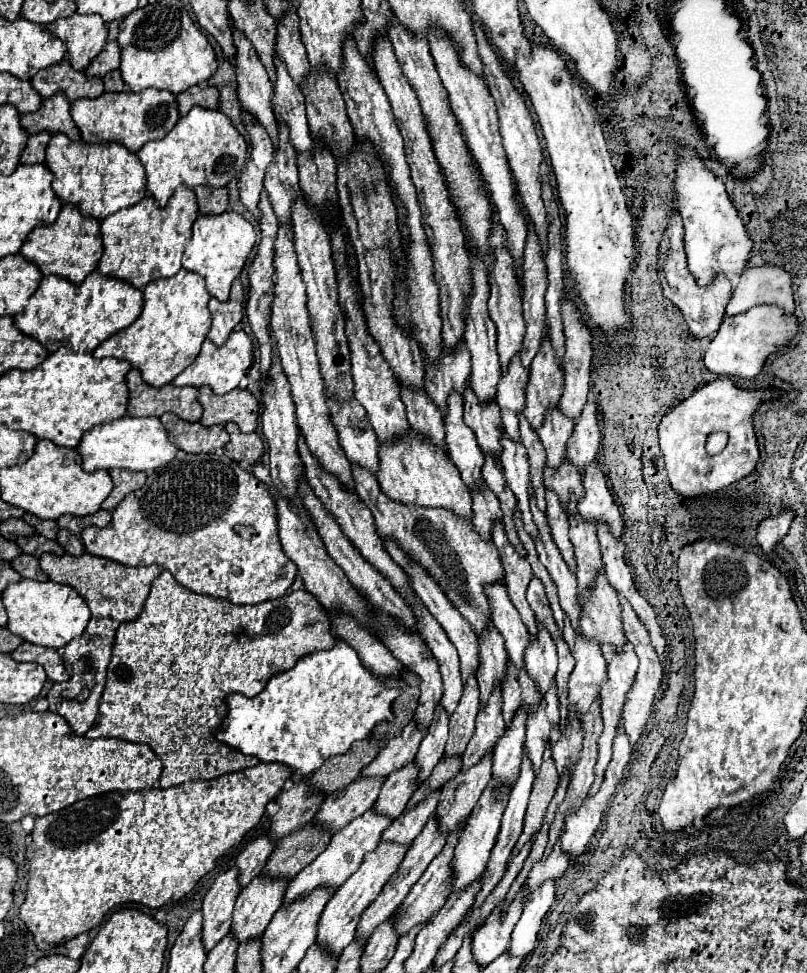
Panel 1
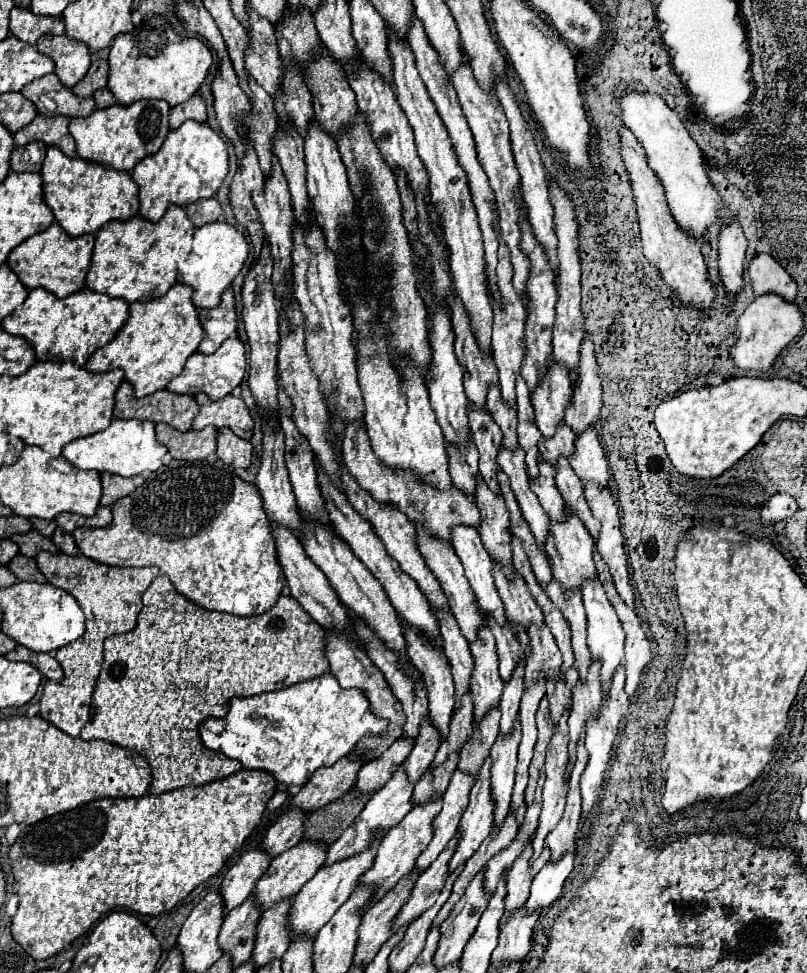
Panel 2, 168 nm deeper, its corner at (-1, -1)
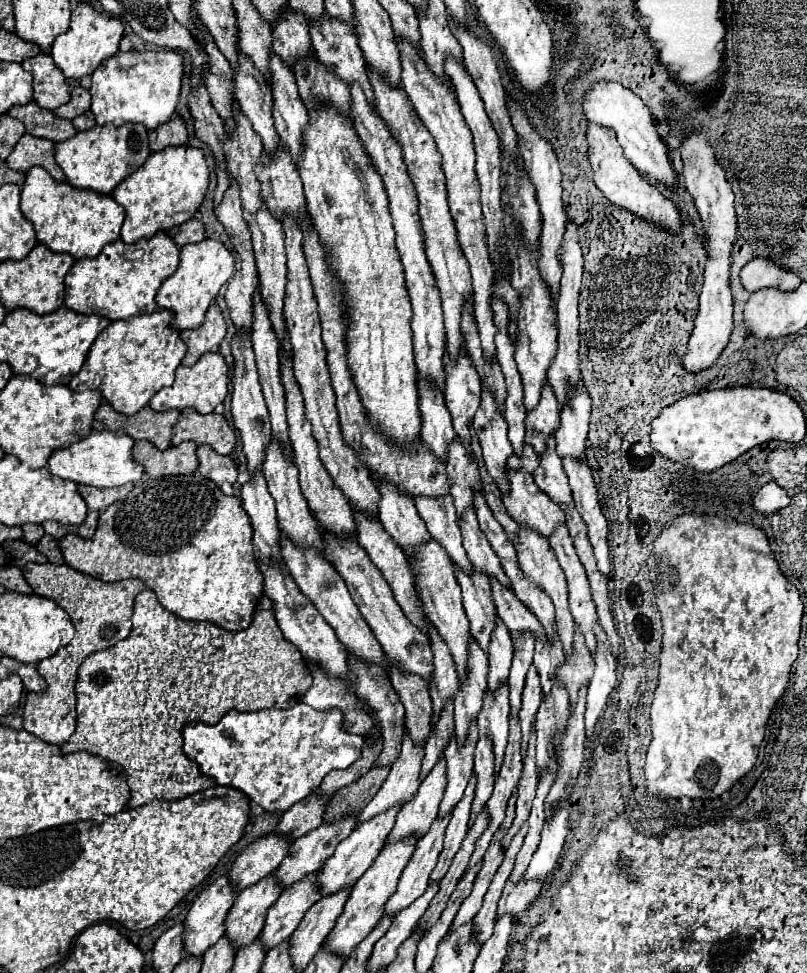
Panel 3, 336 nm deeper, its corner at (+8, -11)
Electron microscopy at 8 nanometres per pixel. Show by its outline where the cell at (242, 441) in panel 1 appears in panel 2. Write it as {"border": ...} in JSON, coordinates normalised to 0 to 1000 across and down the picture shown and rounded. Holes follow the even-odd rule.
{"border":[[[270,441],[270,472],[287,480],[310,480],[312,455],[292,449],[285,441]]]}

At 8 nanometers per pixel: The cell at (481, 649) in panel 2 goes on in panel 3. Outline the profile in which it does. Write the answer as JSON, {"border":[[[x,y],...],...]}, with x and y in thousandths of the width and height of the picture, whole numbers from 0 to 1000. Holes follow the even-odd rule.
{"border":[[[532,556],[532,560],[527,560],[527,564],[522,564],[522,585],[517,585],[517,581],[509,581],[512,589],[514,589],[514,597],[517,597],[517,605],[527,618],[527,626],[532,630],[532,638],[539,642],[542,651],[549,655],[549,659],[554,661],[561,679],[566,683],[571,702],[579,700],[581,696],[581,663],[586,661],[586,653],[581,646],[581,636],[576,632],[574,626],[574,618],[571,618],[571,603],[566,601],[564,595],[564,583],[561,577],[556,575],[556,570],[551,568],[551,564],[546,564],[546,560],[542,560],[542,556]]]}

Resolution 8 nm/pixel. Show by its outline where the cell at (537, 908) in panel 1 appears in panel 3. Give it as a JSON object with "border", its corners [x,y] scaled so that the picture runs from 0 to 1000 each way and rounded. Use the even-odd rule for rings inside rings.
{"border":[[[693,827],[685,842],[680,842],[675,846],[668,873],[663,875],[663,879],[656,887],[651,903],[665,903],[665,905],[675,908],[675,903],[690,891],[695,877],[698,877],[700,860],[703,860],[703,854],[705,854],[705,850],[703,850],[703,838],[705,838],[703,829],[705,827]]]}

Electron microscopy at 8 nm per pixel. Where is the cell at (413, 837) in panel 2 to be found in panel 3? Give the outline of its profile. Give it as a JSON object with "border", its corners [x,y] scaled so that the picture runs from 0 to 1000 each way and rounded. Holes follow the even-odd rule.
{"border":[[[546,778],[546,782],[537,788],[532,799],[527,799],[527,803],[522,805],[517,819],[512,819],[512,823],[507,823],[507,827],[497,829],[497,834],[492,836],[492,844],[480,860],[480,866],[499,864],[504,860],[522,862],[532,854],[537,842],[542,840],[549,813],[551,813],[551,780]]]}

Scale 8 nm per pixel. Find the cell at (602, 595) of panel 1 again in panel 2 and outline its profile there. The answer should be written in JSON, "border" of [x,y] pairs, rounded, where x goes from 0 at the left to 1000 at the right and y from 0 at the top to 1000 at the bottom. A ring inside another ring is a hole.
{"border":[[[701,521],[701,533],[696,538],[682,535],[682,554],[677,554],[677,570],[686,595],[691,595],[699,605],[719,605],[724,595],[739,593],[734,566],[736,566],[736,554],[726,546],[724,538],[704,521]]]}

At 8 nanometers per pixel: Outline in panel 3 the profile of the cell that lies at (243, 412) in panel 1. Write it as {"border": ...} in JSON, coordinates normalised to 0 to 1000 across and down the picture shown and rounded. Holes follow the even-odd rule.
{"border":[[[227,420],[222,435],[214,439],[212,457],[242,453],[244,457],[261,457],[269,466],[284,468],[291,461],[291,445],[281,431],[271,424],[249,427],[242,420]]]}

